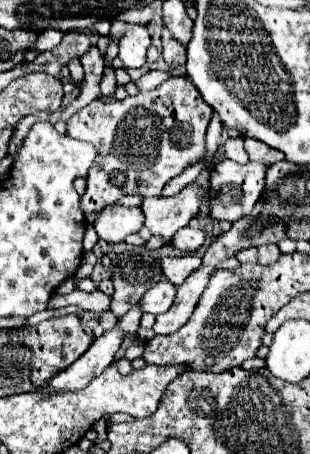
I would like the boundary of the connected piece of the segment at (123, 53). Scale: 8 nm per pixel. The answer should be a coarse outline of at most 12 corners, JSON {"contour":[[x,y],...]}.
{"contour":[[145,24],[131,26],[119,40],[125,68],[141,68],[151,44]]}

